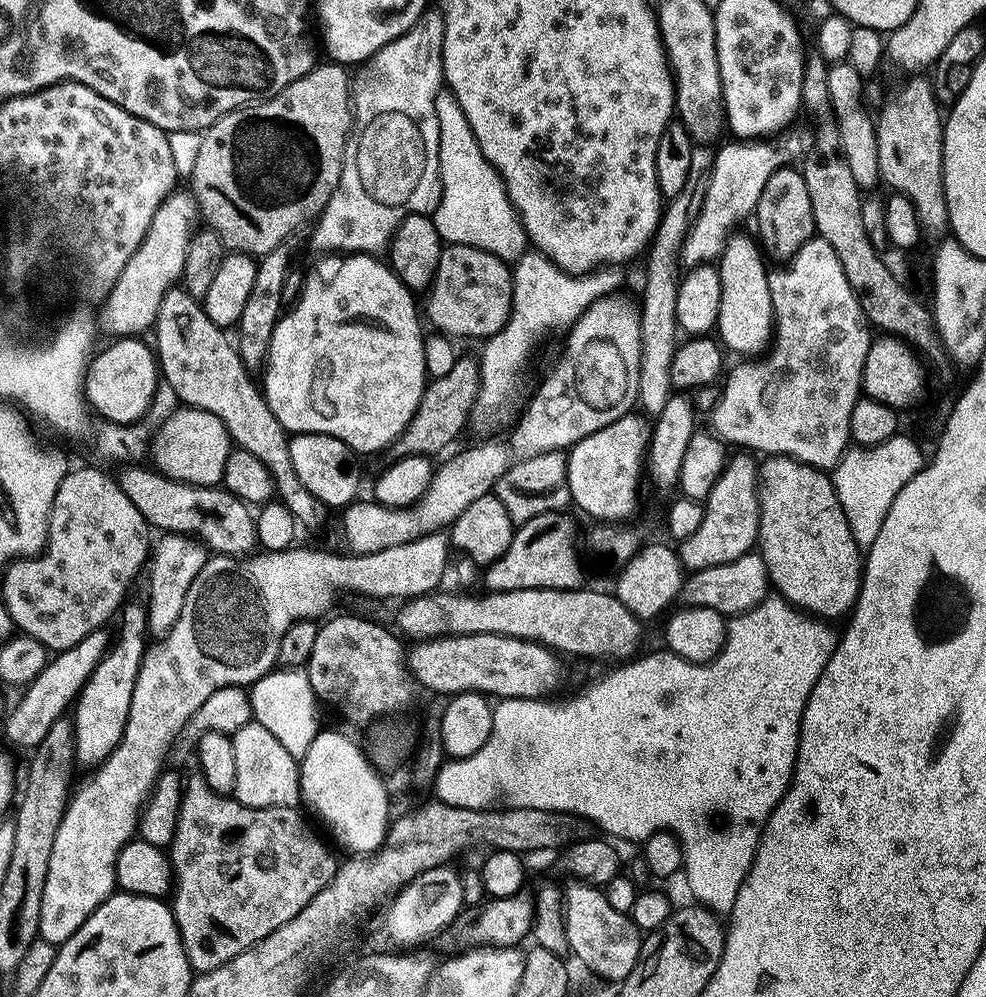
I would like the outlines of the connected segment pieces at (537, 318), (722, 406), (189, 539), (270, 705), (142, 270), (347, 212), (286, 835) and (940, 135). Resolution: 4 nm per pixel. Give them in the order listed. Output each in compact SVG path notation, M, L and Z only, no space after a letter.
M528 250L512 268L512 313L498 334L483 341L484 349L478 352L480 361L480 393L476 399L477 417L492 420L496 411L512 396L512 387L536 344L536 339L547 328L566 330L576 323L576 319L595 300L611 296L621 291L625 269L620 266L601 266L595 272L585 272L583 276L572 276L561 272L554 261L539 250Z
M813 236L786 267L777 268L768 274L774 339L766 354L745 359L729 374L728 381L726 376L720 399L710 413L710 428L725 445L740 444L736 446L756 454L764 452L765 457L792 456L803 464L831 470L850 447L850 414L862 395L862 370L874 336L866 327L860 300L842 270L842 262L826 238Z
M164 534L161 540L154 544L154 551L150 556L150 572L148 580L148 631L156 638L170 634L174 622L178 622L178 614L182 614L182 602L186 602L186 593L198 578L198 570L210 559L209 549L194 536L179 534Z
M297 668L273 669L251 685L249 696L253 719L265 726L294 758L301 760L320 731L316 710L318 701L307 671Z
M177 190L167 196L154 214L154 222L150 230L134 254L130 262L126 262L126 270L114 282L107 292L104 313L98 316L99 323L109 332L112 338L136 338L153 327L156 315L162 306L162 298L171 288L181 283L186 262L188 243L198 224L196 198L188 190Z
M425 10L418 18L418 22L414 22L414 26L410 30L406 30L406 34L402 34L394 42L390 42L386 46L382 46L382 50L378 50L372 56L371 60L363 65L360 77L355 77L354 87L352 88L352 110L354 119L352 121L352 134L348 138L346 146L346 154L344 155L344 165L342 166L342 178L338 182L338 186L334 190L334 194L330 198L330 202L326 205L323 212L320 213L315 221L316 229L312 232L312 244L317 248L320 254L380 254L387 249L392 242L392 235L398 230L398 226L408 216L417 214L432 214L439 206L441 189L438 187L440 178L439 164L439 136L438 136L438 117L435 114L435 104L439 93L442 91L442 81L444 78L444 59L442 58L442 50L444 49L444 16L439 10Z
M195 774L195 776L187 777L184 780L184 793L178 814L178 826L174 830L174 838L170 845L170 859L174 877L174 891L170 896L170 907L176 919L176 925L180 931L180 937L184 943L186 956L193 973L203 974L230 962L230 958L242 954L242 950L254 946L259 940L266 938L274 930L278 930L278 926L290 922L290 918L297 916L331 882L338 867L338 859L336 860L335 854L328 849L329 841L325 840L308 825L307 818L295 807L251 808L248 805L240 804L231 795L220 795L214 791L201 774Z
M908 78L889 98L875 117L879 179L892 187L898 196L905 196L918 214L920 231L925 237L949 235L948 207L944 193L944 121L941 105L932 92L928 78Z

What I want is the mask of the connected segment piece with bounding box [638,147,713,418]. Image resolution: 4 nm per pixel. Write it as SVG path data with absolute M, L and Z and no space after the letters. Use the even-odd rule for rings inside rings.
M697 147L692 154L690 174L686 177L686 186L678 195L667 201L660 214L660 225L647 249L648 277L644 280L644 304L640 308L640 377L638 378L638 404L649 417L656 417L666 406L669 396L673 395L670 378L670 362L678 347L678 325L676 323L676 290L678 273L681 271L680 248L686 234L692 229L692 223L702 210L706 198L706 186L712 173L711 151ZM676 271L677 276L676 276Z

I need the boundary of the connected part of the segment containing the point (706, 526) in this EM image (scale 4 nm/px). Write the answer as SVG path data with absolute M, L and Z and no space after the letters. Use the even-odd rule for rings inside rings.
M747 451L737 453L737 456L727 457L718 482L714 482L714 490L710 490L707 500L703 501L704 517L700 528L694 530L690 538L679 541L680 560L689 573L734 562L757 547L760 530L758 460Z

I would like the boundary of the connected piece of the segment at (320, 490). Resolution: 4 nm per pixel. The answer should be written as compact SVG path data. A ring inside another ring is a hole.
M297 432L289 439L290 462L294 462L294 474L302 478L302 486L314 494L329 509L343 510L357 499L360 492L360 464L357 453L346 442L326 434Z

